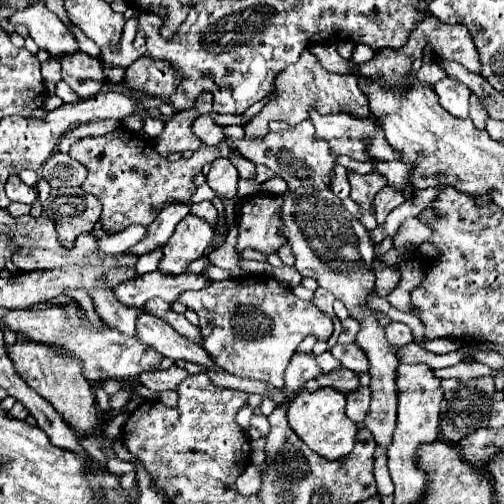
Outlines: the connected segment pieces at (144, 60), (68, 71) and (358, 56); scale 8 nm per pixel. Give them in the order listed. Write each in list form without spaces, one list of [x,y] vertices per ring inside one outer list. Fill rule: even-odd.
[[[150,56],[138,58],[132,66],[126,68],[122,86],[134,92],[146,92],[148,96],[158,96],[168,100],[174,86],[180,82],[180,76],[168,62],[152,60]]]
[[[74,52],[62,60],[62,80],[80,96],[80,100],[88,100],[102,90],[106,74],[98,58],[92,58],[86,52]]]
[[[356,44],[354,46],[354,50],[352,50],[352,62],[354,64],[360,64],[360,62],[368,62],[370,58],[374,56],[374,50],[370,48],[370,46],[366,46],[366,44]]]

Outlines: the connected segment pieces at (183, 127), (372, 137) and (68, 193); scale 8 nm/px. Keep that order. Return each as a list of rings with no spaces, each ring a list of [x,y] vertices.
[[[196,108],[184,110],[174,114],[168,122],[164,132],[154,140],[154,148],[162,154],[168,156],[174,152],[192,151],[195,152],[202,146],[202,142],[192,133],[192,124],[198,118]]]
[[[312,108],[310,120],[314,124],[314,136],[318,140],[326,140],[332,148],[334,156],[350,156],[352,160],[400,160],[400,154],[392,150],[392,146],[384,140],[384,132],[372,124],[370,118],[356,118],[352,114],[320,114]]]
[[[58,188],[50,192],[44,210],[44,214],[56,224],[60,244],[72,248],[80,232],[92,232],[94,224],[100,220],[102,204],[82,188]]]

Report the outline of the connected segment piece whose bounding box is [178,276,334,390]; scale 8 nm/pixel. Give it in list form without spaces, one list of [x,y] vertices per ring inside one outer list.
[[[244,276],[234,280],[222,280],[222,282],[210,282],[202,290],[182,292],[178,296],[178,302],[182,302],[186,308],[194,310],[200,318],[200,334],[204,340],[204,350],[216,360],[216,364],[240,378],[260,380],[266,382],[278,390],[284,388],[284,370],[296,350],[296,346],[310,334],[316,336],[316,340],[328,340],[332,336],[332,320],[328,314],[318,310],[310,300],[300,300],[292,294],[290,288],[286,288],[282,282],[270,278],[270,276]]]

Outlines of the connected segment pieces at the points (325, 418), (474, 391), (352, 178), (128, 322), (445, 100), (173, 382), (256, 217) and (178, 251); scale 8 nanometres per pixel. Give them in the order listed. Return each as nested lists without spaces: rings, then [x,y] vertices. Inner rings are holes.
[[[318,388],[316,392],[302,390],[288,408],[288,422],[292,430],[308,444],[310,450],[328,460],[340,460],[342,456],[348,456],[352,452],[358,432],[358,426],[352,420],[348,420],[344,408],[346,394],[336,392],[334,388]]]
[[[492,376],[474,378],[444,394],[440,430],[446,440],[460,442],[478,428],[488,426],[494,382]]]
[[[348,170],[348,182],[352,186],[350,198],[356,200],[362,208],[370,208],[376,192],[380,192],[386,186],[386,178],[378,172],[356,174],[356,172]]]
[[[96,288],[90,296],[104,322],[112,324],[112,328],[122,334],[136,336],[136,316],[140,314],[140,310],[122,306],[118,300],[114,300],[110,288]]]
[[[444,78],[434,86],[434,90],[440,98],[440,106],[446,112],[450,112],[456,118],[468,118],[470,90],[464,84],[460,84],[454,78]]]
[[[168,368],[168,370],[156,370],[156,372],[144,372],[140,376],[140,382],[156,392],[164,392],[164,390],[176,390],[180,380],[188,378],[188,372],[182,368]]]
[[[256,194],[242,202],[238,220],[238,244],[236,250],[246,248],[262,254],[274,254],[286,242],[280,236],[280,198],[268,194]]]
[[[188,214],[182,222],[178,222],[172,238],[164,246],[164,258],[160,260],[160,272],[166,274],[182,274],[186,266],[204,256],[204,250],[210,246],[214,238],[214,228],[200,220],[198,216]]]

